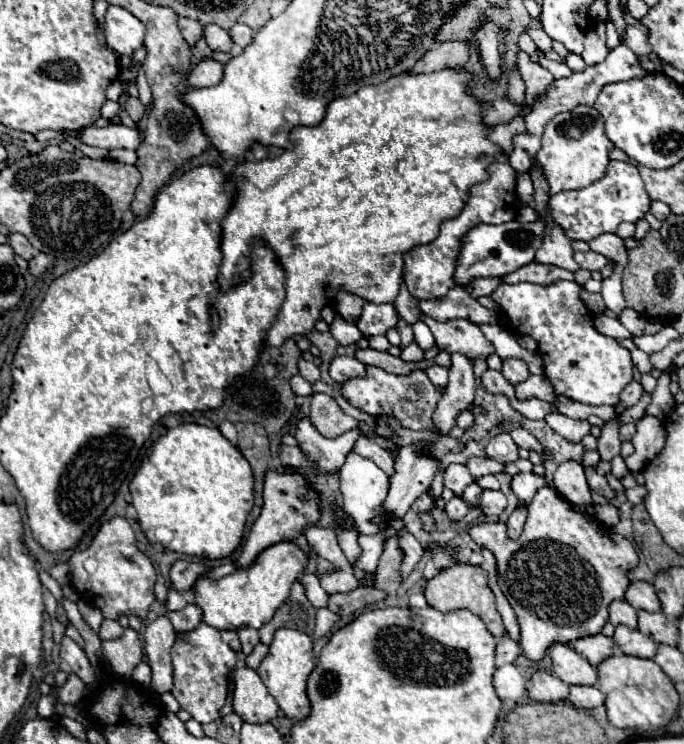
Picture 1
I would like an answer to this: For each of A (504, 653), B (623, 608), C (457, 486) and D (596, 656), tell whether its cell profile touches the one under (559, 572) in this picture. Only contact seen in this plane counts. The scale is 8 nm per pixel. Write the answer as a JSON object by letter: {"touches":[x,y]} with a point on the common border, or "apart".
{"A":{"touches":[520,649]},"B":{"touches":[609,606]},"C":"apart","D":{"touches":[585,636]}}

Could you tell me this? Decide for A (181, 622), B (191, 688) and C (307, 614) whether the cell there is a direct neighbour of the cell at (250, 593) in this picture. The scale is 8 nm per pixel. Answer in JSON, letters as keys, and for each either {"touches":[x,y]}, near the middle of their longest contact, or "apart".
{"A":{"touches":[199,607]},"B":{"touches":[211,625]},"C":{"touches":[279,607]}}

